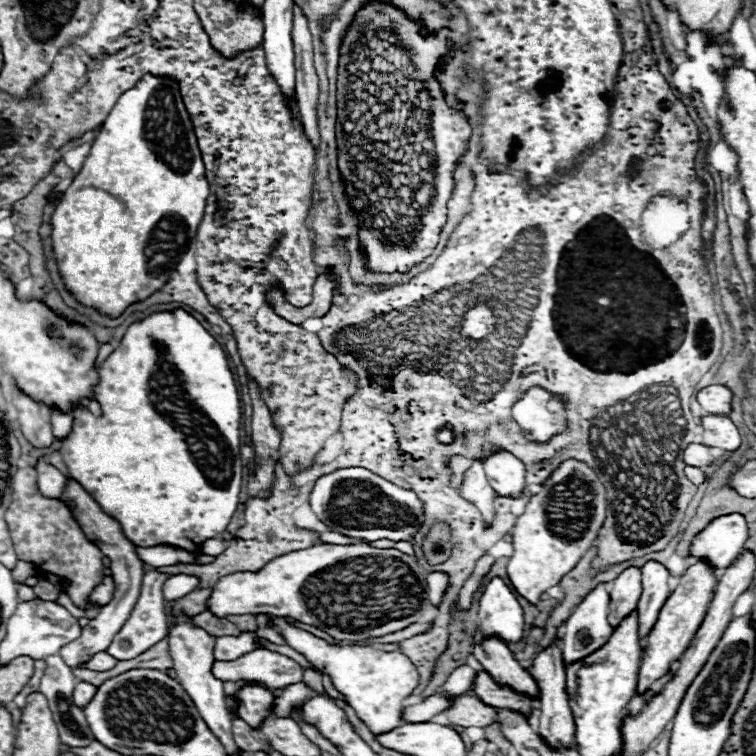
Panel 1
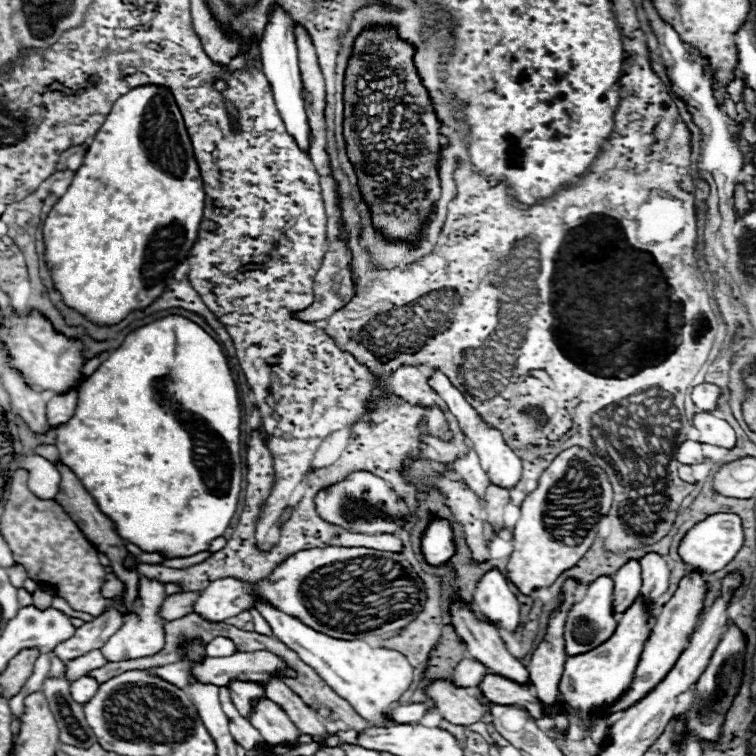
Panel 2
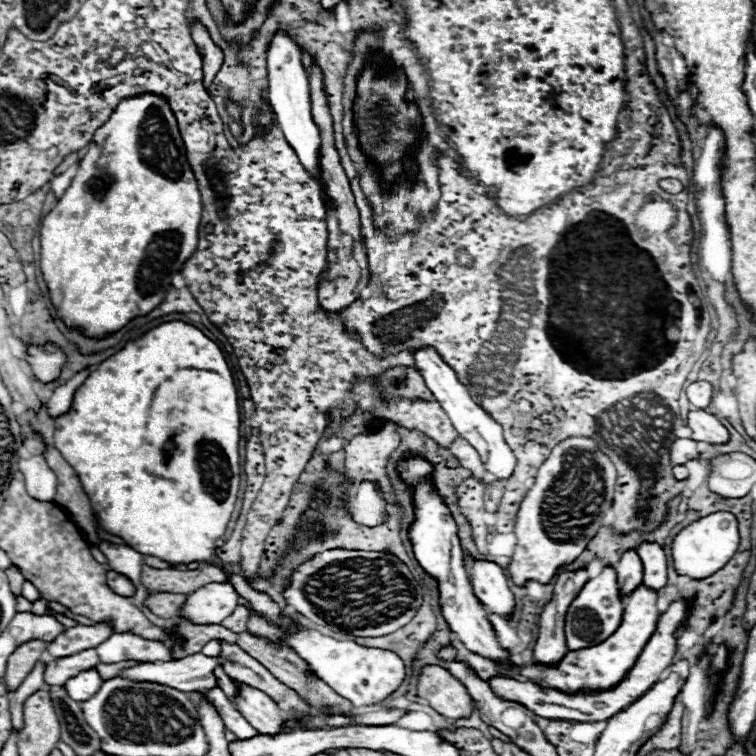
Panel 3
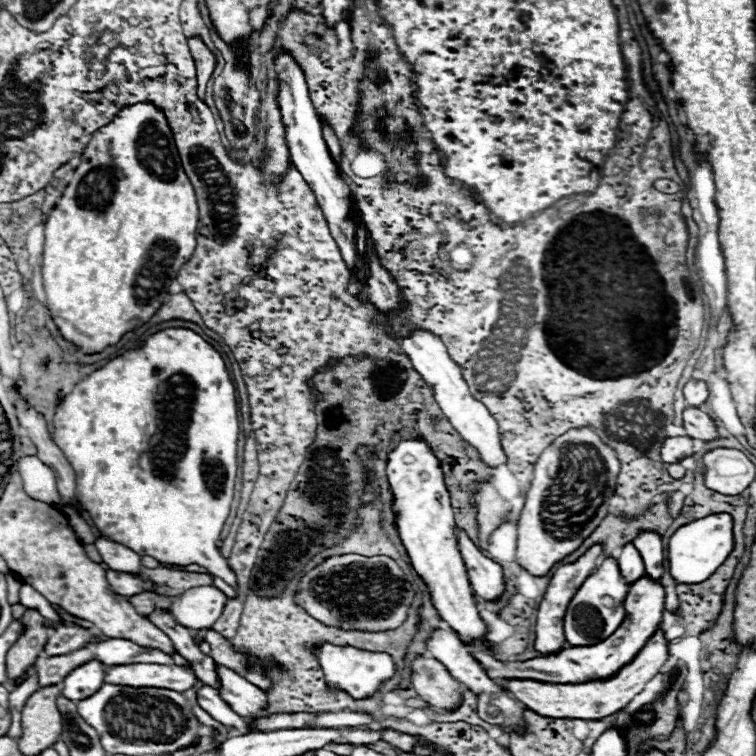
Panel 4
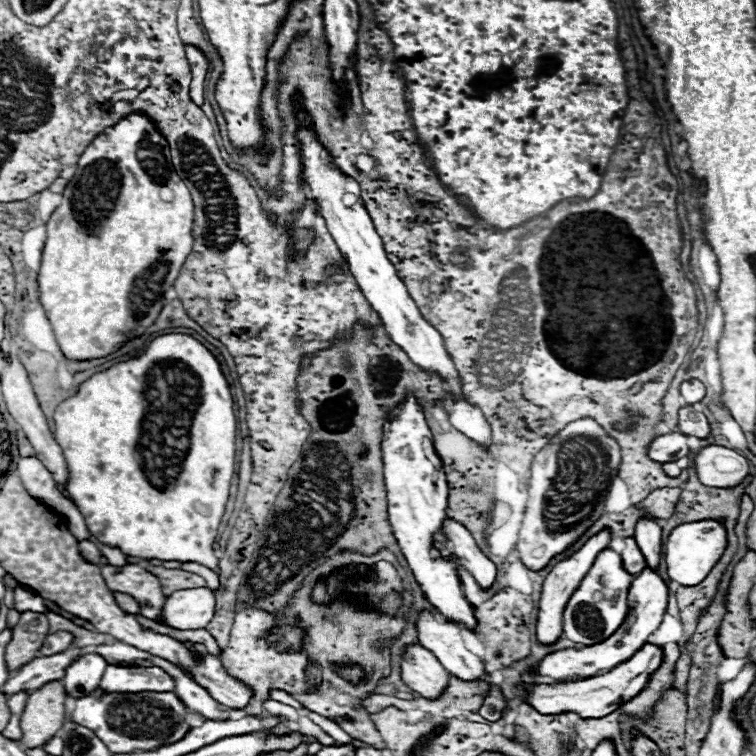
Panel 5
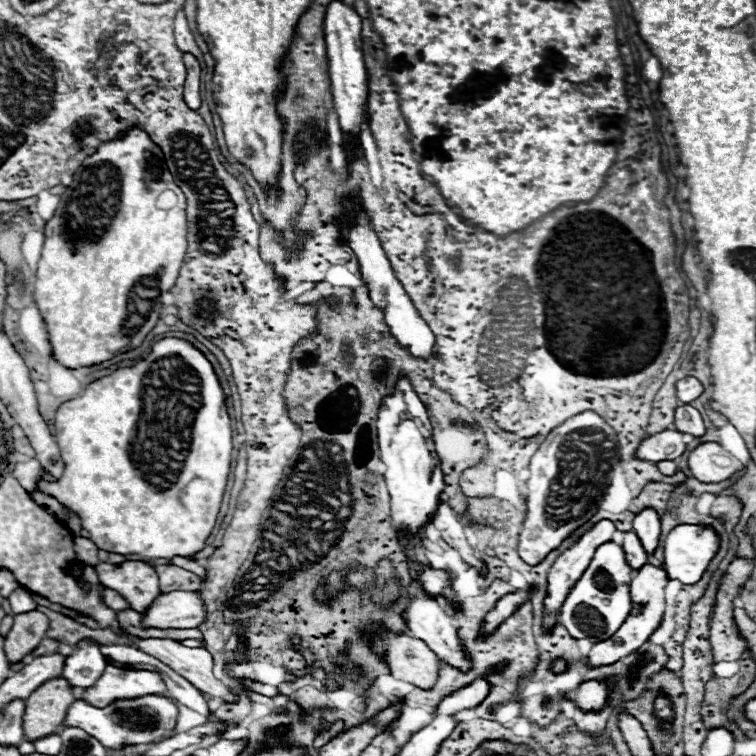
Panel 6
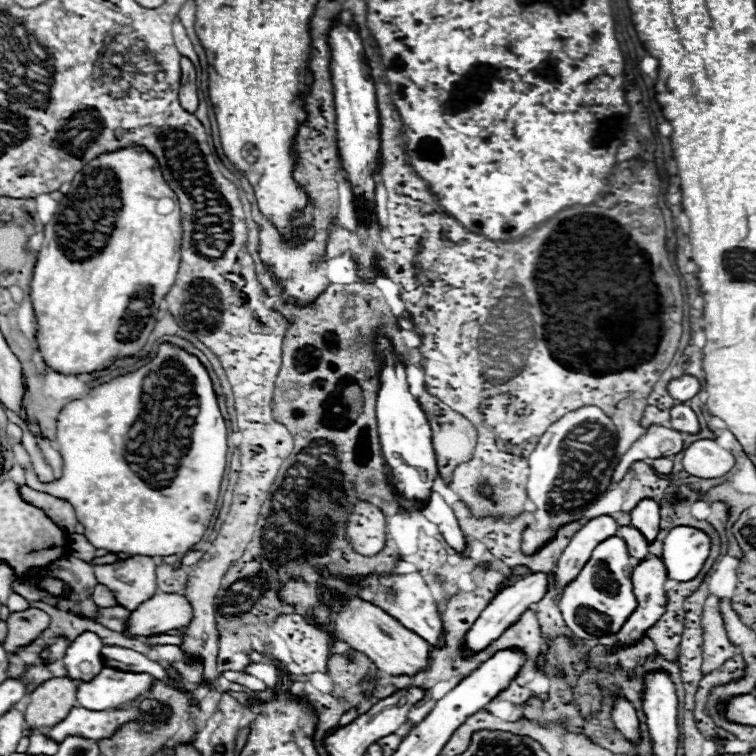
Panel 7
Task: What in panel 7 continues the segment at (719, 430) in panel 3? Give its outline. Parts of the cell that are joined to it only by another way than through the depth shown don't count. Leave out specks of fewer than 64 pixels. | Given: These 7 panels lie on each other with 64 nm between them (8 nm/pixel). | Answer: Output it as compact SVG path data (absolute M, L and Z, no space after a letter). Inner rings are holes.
M678 404L670 410L670 424L672 424L672 428L678 428L678 432L688 432L688 434L698 434L700 432L698 416L686 404Z

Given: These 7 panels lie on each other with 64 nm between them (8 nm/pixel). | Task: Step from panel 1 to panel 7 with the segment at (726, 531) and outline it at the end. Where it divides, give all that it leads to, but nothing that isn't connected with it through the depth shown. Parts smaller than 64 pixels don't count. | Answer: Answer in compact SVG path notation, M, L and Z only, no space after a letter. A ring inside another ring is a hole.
M678 526L672 528L664 540L662 562L668 578L678 582L694 580L710 554L710 536L698 528Z

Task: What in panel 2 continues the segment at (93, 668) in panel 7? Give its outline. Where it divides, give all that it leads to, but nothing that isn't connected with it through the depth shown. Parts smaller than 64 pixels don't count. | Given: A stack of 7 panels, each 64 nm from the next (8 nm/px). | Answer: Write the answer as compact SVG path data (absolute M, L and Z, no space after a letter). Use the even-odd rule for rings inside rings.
M78 678L72 686L70 686L70 694L74 700L78 700L78 704L86 704L86 700L90 700L94 694L98 692L98 682L94 678Z

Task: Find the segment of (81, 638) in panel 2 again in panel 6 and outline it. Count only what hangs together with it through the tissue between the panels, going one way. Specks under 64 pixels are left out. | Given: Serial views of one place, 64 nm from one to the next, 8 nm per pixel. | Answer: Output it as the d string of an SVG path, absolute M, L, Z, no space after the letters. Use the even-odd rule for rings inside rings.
M46 638L40 642L40 646L34 650L34 656L44 656L44 654L54 654L58 652L60 648L60 642L58 640L52 640L52 638Z

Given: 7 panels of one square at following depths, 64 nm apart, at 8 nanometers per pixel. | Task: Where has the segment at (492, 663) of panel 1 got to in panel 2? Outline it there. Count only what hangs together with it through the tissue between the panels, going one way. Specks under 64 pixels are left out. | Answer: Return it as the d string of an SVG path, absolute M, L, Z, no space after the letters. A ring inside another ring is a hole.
M456 602L450 612L452 612L452 626L456 628L458 636L466 642L470 656L474 656L478 662L486 664L486 668L490 668L492 674L506 676L508 680L514 680L516 684L530 684L530 680L528 680L528 678L530 678L530 676L528 676L528 670L522 666L522 662L518 662L518 658L514 658L514 656L506 650L504 640L500 638L498 630L496 630L490 622L486 622L486 620L476 620L474 612L470 610L470 606L468 606L468 604L462 604L462 602Z

